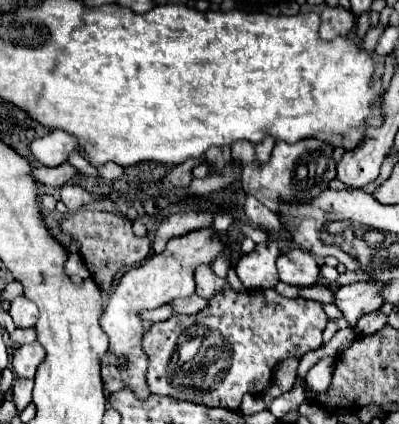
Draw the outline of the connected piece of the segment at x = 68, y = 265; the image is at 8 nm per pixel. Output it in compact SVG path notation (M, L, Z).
M69 253L69 258L65 262L65 272L68 276L78 275L83 280L91 277L90 272L87 270L83 259L78 253Z

